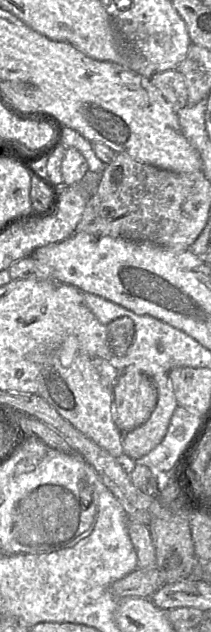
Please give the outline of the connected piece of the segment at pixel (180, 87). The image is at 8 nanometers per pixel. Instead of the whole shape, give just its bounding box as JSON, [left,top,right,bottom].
[150,70,187,113]

